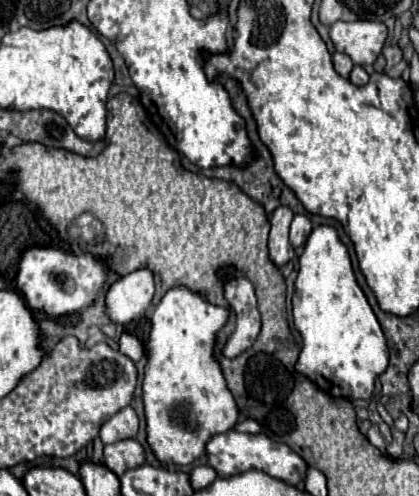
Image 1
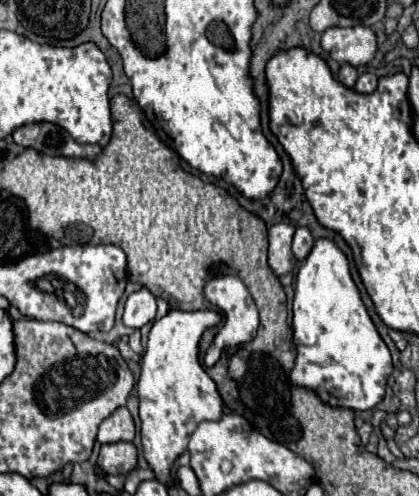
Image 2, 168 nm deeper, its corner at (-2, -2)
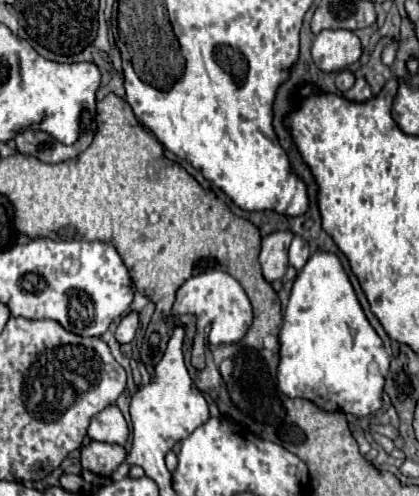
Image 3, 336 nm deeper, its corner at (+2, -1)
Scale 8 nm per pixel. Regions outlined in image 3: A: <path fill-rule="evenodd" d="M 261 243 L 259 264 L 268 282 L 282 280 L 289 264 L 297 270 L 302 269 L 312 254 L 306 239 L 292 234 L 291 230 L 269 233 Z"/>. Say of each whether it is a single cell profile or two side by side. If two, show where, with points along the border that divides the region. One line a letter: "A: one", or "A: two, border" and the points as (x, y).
A: two, border (294, 234), (288, 248), (289, 263)

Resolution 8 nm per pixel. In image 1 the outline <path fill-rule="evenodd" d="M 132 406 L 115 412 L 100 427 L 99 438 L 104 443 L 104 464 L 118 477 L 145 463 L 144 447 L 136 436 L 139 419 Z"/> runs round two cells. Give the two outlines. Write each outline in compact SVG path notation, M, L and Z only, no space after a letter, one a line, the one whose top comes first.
M129 405L108 418L100 427L99 433L104 445L115 444L120 440L136 439L139 430L139 419L136 415L134 408Z
M136 439L120 440L104 445L104 464L118 477L145 463L144 447Z

